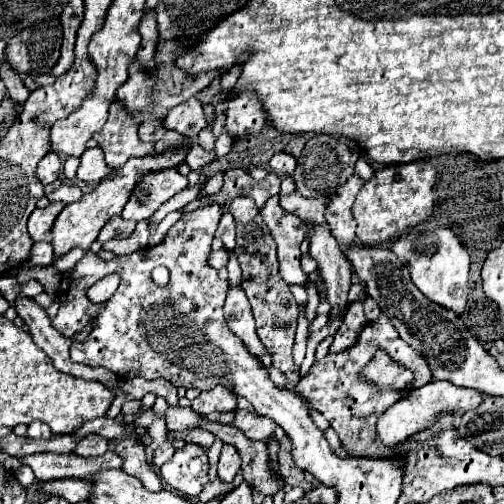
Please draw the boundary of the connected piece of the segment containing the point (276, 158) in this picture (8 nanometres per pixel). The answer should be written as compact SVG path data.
M277 153L271 157L269 161L269 167L271 171L275 171L277 175L291 175L293 169L295 169L295 157L293 155L287 155L287 153Z

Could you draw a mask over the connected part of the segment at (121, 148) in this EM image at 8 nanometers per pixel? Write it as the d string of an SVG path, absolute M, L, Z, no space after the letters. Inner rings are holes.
M115 101L109 109L109 119L95 135L99 147L105 153L105 161L111 169L125 165L129 157L141 157L153 153L153 143L143 143L137 135L139 123L131 117L121 101Z

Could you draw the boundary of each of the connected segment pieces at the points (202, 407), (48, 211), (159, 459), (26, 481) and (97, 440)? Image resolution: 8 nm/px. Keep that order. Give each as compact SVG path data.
M221 385L217 389L211 391L203 391L197 399L191 401L191 409L197 411L199 415L207 415L213 411L235 411L237 409L237 397L233 397L233 393L229 393L229 389L221 389Z
M49 203L45 209L35 209L29 217L29 235L33 241L51 241L51 229L65 205L63 203Z
M163 443L159 445L155 451L153 451L153 467L159 469L165 461L169 461L169 457L173 457L175 453L175 447L171 443Z
M25 465L21 466L16 472L15 472L15 478L23 485L23 487L28 487L31 483L33 483L35 479L35 475L30 467L27 467Z
M89 435L89 437L83 437L79 441L75 453L81 457L97 457L97 455L103 455L107 449L109 449L107 439L99 437L99 435Z

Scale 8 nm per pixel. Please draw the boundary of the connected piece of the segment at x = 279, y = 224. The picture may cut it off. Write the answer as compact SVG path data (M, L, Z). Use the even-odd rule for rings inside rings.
M271 197L267 205L261 209L261 215L271 231L271 237L277 243L281 277L289 285L307 285L309 275L303 273L299 265L301 259L299 245L305 239L305 223L297 215L281 209L279 197Z

